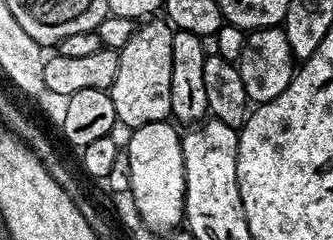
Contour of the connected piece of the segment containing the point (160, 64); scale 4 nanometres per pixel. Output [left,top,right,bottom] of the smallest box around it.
[107,19,174,131]

